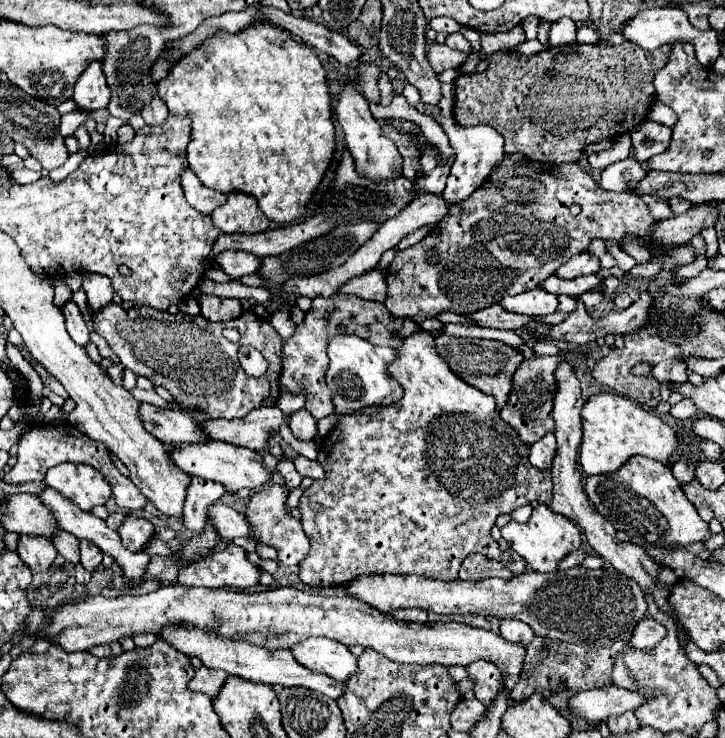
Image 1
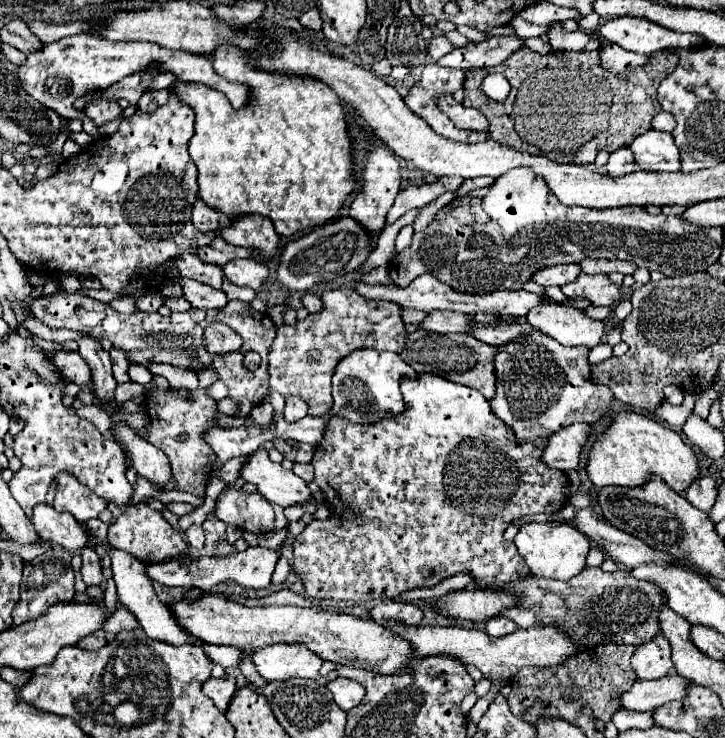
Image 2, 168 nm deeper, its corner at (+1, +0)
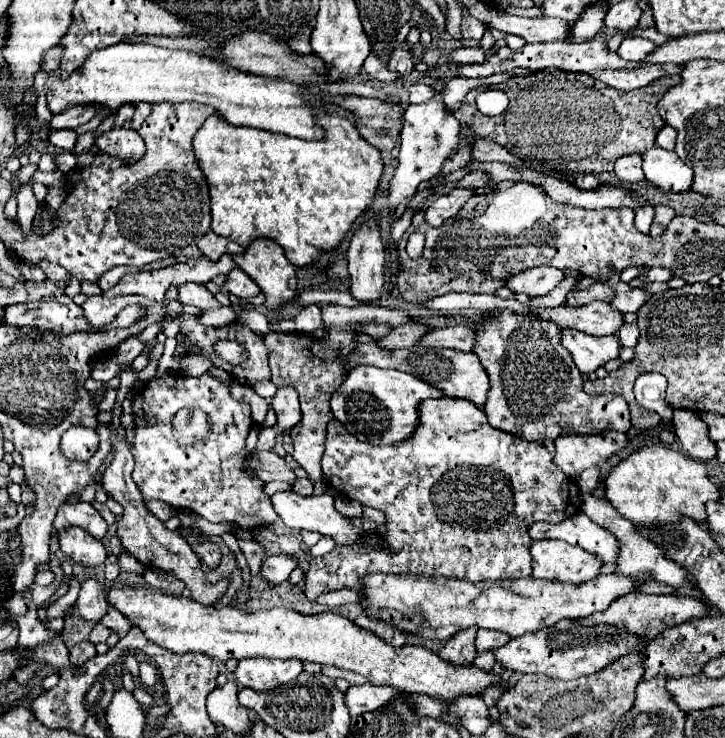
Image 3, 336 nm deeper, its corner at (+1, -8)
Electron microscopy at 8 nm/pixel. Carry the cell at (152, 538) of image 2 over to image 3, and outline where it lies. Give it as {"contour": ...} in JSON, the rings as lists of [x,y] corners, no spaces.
{"contour":[[[106,424],[108,432],[110,432],[110,444],[114,448],[114,460],[110,462],[110,466],[106,468],[104,476],[102,476],[102,484],[104,490],[110,498],[114,498],[116,502],[120,502],[124,506],[124,514],[116,524],[116,536],[122,542],[122,548],[134,556],[142,566],[146,568],[156,568],[156,570],[164,570],[174,574],[176,578],[186,582],[186,588],[192,592],[192,598],[198,600],[200,604],[214,604],[222,594],[226,591],[228,580],[222,578],[216,584],[210,584],[204,578],[200,560],[196,556],[196,552],[192,552],[188,540],[178,532],[178,530],[168,530],[164,526],[164,522],[160,518],[156,518],[144,502],[144,496],[138,488],[138,484],[132,480],[132,470],[134,470],[134,460],[126,442],[126,436],[122,432],[118,432],[112,424]]]}

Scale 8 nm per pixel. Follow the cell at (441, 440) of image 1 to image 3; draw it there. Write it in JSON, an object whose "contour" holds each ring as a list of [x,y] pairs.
{"contour":[[[438,398],[438,400],[424,400],[418,408],[420,414],[420,422],[414,430],[412,436],[408,436],[402,442],[396,442],[392,446],[372,446],[370,442],[360,442],[354,440],[354,436],[344,428],[344,424],[340,424],[338,420],[328,422],[328,436],[326,436],[326,450],[322,456],[322,472],[324,472],[324,484],[332,490],[336,490],[340,496],[346,496],[350,500],[358,500],[362,506],[370,506],[370,508],[378,508],[380,512],[384,512],[386,516],[386,534],[376,534],[376,538],[384,540],[384,548],[368,548],[362,544],[352,544],[352,546],[336,546],[330,554],[322,556],[322,558],[314,558],[310,562],[310,568],[306,574],[300,567],[295,568],[290,574],[289,581],[297,584],[304,578],[306,586],[304,586],[304,594],[308,600],[316,600],[322,592],[332,592],[332,590],[358,590],[362,592],[364,584],[364,576],[374,574],[374,572],[384,572],[384,574],[422,574],[422,576],[446,576],[446,578],[460,578],[460,580],[468,580],[468,582],[482,582],[482,580],[516,580],[516,578],[528,578],[530,576],[530,536],[526,534],[528,526],[532,522],[562,522],[568,516],[574,516],[580,510],[580,490],[576,486],[576,482],[568,476],[564,476],[564,472],[560,472],[560,468],[556,468],[556,464],[552,464],[552,456],[554,456],[554,442],[552,440],[542,440],[542,442],[528,442],[516,434],[508,434],[502,430],[496,430],[488,424],[486,414],[472,404],[470,400],[460,400],[460,398]]]}

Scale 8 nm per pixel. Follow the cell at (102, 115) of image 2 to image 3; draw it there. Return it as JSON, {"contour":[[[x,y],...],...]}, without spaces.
{"contour":[[[112,128],[96,136],[96,144],[102,152],[112,152],[124,160],[138,160],[144,154],[144,140],[136,130]]]}

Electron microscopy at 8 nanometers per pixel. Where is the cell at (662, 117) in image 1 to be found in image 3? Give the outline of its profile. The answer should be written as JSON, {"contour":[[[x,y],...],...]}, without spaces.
{"contour":[[[664,126],[656,136],[656,146],[664,150],[674,150],[674,142],[676,142],[676,130],[670,126]]]}

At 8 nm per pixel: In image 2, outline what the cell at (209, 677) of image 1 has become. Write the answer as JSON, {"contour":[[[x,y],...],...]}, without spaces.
{"contour":[[[226,674],[220,680],[210,678],[202,688],[204,688],[204,694],[216,704],[216,708],[220,712],[226,712],[232,698],[234,698],[234,694],[236,694],[236,690],[238,690],[238,684],[236,684],[236,676]]]}

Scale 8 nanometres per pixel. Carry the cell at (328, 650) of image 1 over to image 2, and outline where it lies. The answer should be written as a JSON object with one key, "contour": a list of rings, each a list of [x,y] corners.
{"contour":[[[272,644],[252,654],[256,672],[266,680],[312,678],[320,680],[318,670],[322,660],[302,644]]]}

